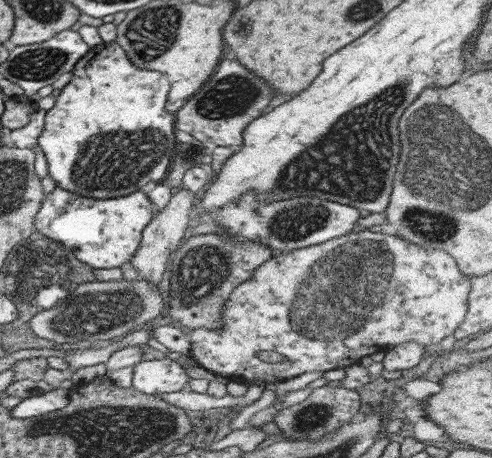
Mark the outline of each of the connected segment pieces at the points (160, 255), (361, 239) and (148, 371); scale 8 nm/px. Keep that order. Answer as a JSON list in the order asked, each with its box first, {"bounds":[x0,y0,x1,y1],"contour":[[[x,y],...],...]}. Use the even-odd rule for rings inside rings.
[{"bounds":[129,187,193,286],"contour":[[[183,187],[174,190],[171,198],[169,198],[169,202],[165,204],[165,208],[161,212],[154,214],[149,224],[143,228],[139,246],[129,262],[131,268],[138,274],[138,277],[157,286],[161,274],[165,272],[165,265],[167,264],[169,254],[174,252],[177,246],[179,246],[185,228],[192,217],[193,207],[191,203],[193,202],[193,195],[193,193]]]},{"bounds":[187,229,470,384],"contour":[[[368,229],[362,232],[350,232],[349,234],[332,238],[331,240],[322,242],[321,244],[306,246],[299,250],[291,250],[291,252],[282,252],[281,254],[273,254],[269,260],[263,262],[258,269],[253,270],[251,278],[240,282],[229,293],[227,300],[222,302],[222,315],[220,316],[221,328],[219,330],[205,330],[205,328],[195,328],[187,334],[190,342],[190,355],[196,364],[215,373],[221,373],[227,376],[228,380],[236,382],[247,382],[247,384],[265,384],[279,382],[280,380],[289,379],[305,372],[317,372],[317,370],[333,370],[333,368],[345,368],[358,364],[362,356],[369,356],[372,352],[386,350],[402,342],[415,342],[419,346],[429,346],[452,336],[454,330],[458,328],[464,319],[467,310],[467,297],[470,289],[469,276],[464,276],[457,269],[455,260],[445,254],[445,251],[439,250],[423,250],[419,246],[413,246],[405,242],[397,235],[387,235],[381,233],[370,232]],[[263,350],[273,350],[281,356],[287,358],[287,363],[275,362],[269,363],[259,360],[257,352]]]},{"bounds":[132,357,191,394],"contour":[[[183,357],[177,360],[141,360],[132,366],[132,387],[143,394],[177,392],[185,388],[189,380],[180,364],[191,366]]]}]

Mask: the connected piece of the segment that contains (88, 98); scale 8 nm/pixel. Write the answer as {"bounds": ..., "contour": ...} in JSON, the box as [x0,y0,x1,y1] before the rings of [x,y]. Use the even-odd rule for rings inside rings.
{"bounds":[36,41,179,200],"contour":[[[116,41],[88,48],[70,72],[71,78],[55,97],[53,106],[44,111],[42,131],[36,142],[46,158],[46,170],[54,184],[61,190],[71,190],[71,194],[93,200],[121,198],[139,191],[147,182],[162,184],[171,158],[179,148],[174,138],[174,115],[167,114],[163,108],[169,90],[163,73],[133,66]]]}

